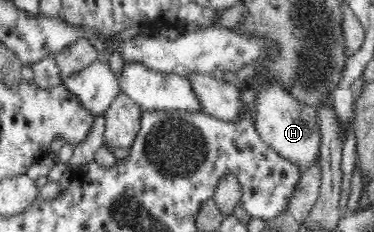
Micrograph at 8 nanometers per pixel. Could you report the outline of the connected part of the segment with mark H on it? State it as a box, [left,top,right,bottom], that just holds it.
[256,86,320,172]

